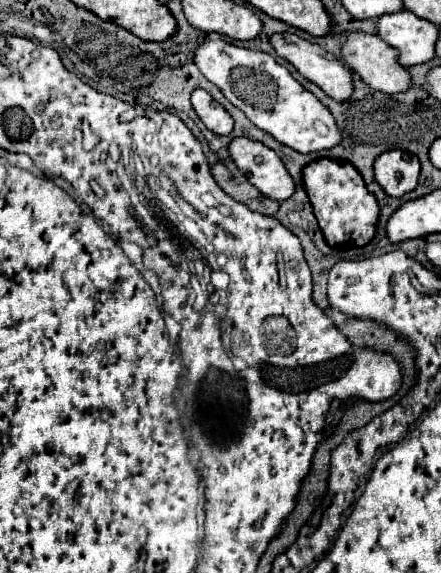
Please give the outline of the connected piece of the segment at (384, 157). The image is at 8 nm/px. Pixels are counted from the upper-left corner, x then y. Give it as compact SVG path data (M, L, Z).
M403 150L383 152L375 160L375 180L389 196L403 196L417 188L419 180L419 158Z

